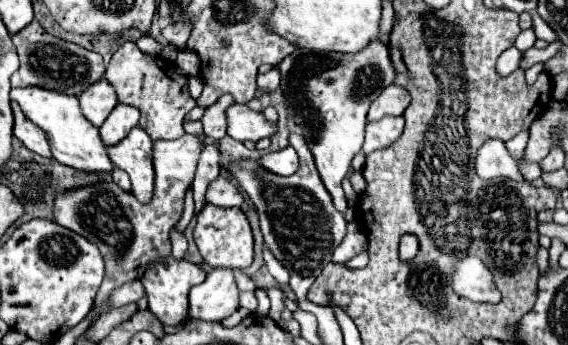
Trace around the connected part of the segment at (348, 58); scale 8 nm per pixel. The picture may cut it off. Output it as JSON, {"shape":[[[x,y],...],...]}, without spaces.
{"shape":[[[378,40],[358,54],[298,48],[292,52],[292,56],[286,56],[278,68],[282,72],[282,92],[288,102],[288,116],[304,130],[304,138],[308,140],[308,146],[318,160],[318,174],[322,184],[332,196],[334,208],[350,222],[354,218],[354,210],[346,206],[340,180],[346,176],[352,158],[362,150],[370,104],[386,86],[394,82],[396,72],[390,62],[388,48]]]}

